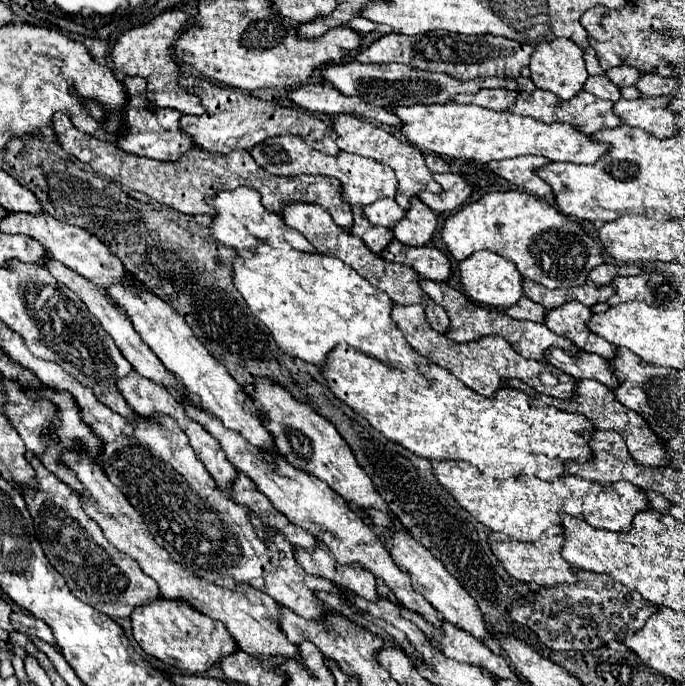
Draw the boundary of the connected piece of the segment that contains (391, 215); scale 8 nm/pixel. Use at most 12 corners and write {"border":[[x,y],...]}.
{"border":[[392,198],[364,206],[366,218],[390,228],[404,218],[404,210]]}

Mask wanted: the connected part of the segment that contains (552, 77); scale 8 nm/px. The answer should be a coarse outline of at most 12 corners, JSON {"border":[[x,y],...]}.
{"border":[[574,40],[540,42],[528,66],[536,88],[564,100],[588,78]]}

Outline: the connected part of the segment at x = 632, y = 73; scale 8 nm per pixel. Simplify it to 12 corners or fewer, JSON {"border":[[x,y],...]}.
{"border":[[630,66],[610,68],[606,76],[612,84],[632,86],[640,72]]}

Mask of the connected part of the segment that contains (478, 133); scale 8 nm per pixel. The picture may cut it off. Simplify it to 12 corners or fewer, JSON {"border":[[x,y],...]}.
{"border":[[464,104],[398,106],[422,152],[594,164],[606,144],[568,124]]}

